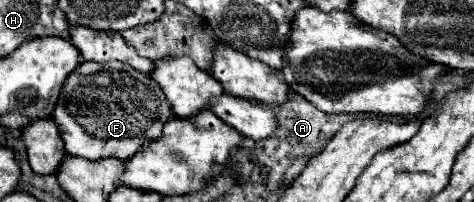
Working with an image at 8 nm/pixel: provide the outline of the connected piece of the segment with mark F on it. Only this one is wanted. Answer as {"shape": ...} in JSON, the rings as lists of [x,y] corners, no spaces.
{"shape":[[[82,62],[64,84],[64,90],[60,94],[60,102],[56,110],[52,112],[54,122],[58,122],[62,140],[66,146],[66,152],[72,156],[80,156],[86,160],[104,160],[104,158],[120,158],[130,160],[140,146],[146,142],[156,142],[162,136],[162,128],[168,120],[174,118],[172,108],[168,106],[168,100],[162,92],[162,88],[146,74],[134,70],[128,64],[122,62]]]}

